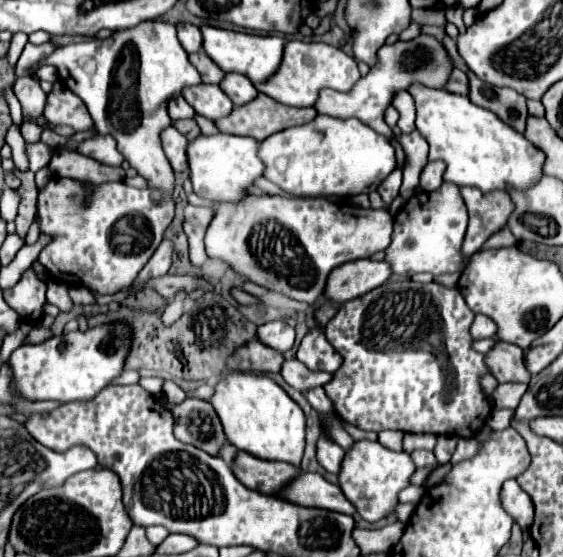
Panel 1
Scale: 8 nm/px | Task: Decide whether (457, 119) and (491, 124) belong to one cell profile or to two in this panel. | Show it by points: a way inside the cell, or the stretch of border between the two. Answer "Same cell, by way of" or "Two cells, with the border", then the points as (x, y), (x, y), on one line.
Same cell, by way of (485, 125)

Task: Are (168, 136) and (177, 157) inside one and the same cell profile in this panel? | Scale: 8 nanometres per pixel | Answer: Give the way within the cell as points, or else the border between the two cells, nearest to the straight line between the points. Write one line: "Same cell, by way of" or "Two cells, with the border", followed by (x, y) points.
Same cell, by way of (178, 146)

